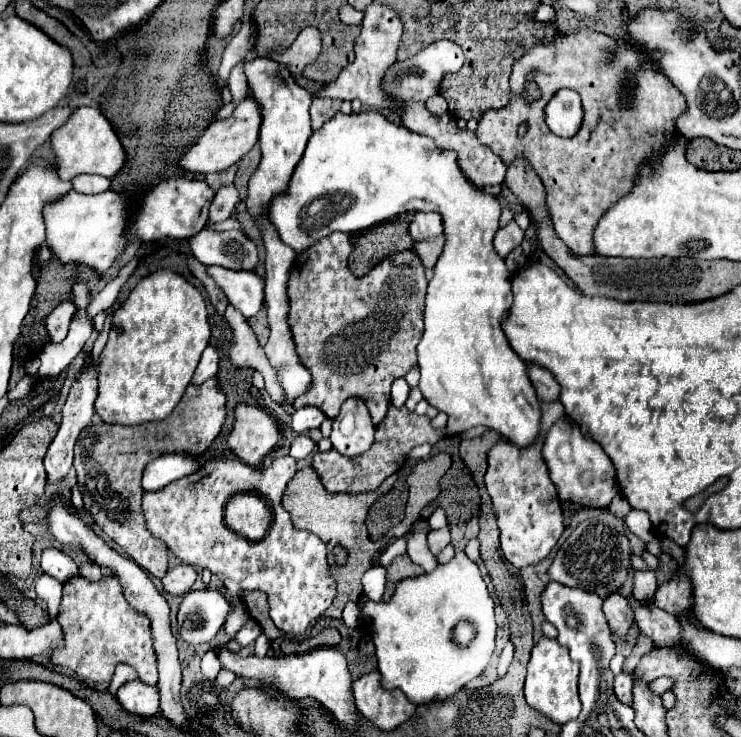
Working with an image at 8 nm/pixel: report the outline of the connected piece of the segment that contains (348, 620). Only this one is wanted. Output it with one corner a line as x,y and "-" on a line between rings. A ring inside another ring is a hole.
347,602
345,610
343,610
343,622
345,622
349,628
355,628
355,626
359,624
359,620
361,620
361,612
359,612
357,604
355,604
355,602

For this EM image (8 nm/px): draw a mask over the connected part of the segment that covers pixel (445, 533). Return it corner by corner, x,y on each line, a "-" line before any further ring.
441,528
441,530
433,530
427,536
429,548
433,554
439,554
447,544
449,544
449,528

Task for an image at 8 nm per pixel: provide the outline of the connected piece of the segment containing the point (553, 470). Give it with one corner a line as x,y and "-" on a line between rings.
567,418
557,420
553,424
553,428
547,432
547,438
545,438
545,444
543,444
543,460
549,468
549,476
555,484
561,500
571,500
571,502
577,502
577,504
587,506
587,508
607,508
611,504
611,500
619,494
619,486
617,486
617,480
615,480
615,466
613,466
611,458
605,454
601,444
587,440
579,432
579,426
577,424
571,426
571,422

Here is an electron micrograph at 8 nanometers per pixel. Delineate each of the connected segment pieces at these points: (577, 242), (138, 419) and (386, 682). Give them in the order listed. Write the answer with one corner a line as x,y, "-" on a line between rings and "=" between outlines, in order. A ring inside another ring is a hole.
581,30
575,34
561,34
557,42
533,46
521,60
517,60
511,72
511,102
505,108
485,112
485,116
479,120
477,126
477,138
485,146
489,146
507,166
521,156
531,164
531,168
545,186
547,206
557,236
571,248
573,254
581,256
581,254
595,254
593,232
597,222
619,198
629,194
629,188
633,188
641,168
651,164
651,160
661,150
669,148
675,142
675,138
679,136
677,118
683,116
685,112
687,112
685,96
671,84
671,80
663,72
653,68
651,60
645,54
601,32
-
529,72
533,72
535,82
541,84
539,86
541,98
533,100
531,104
525,100
525,82
-
561,88
579,92
583,100
583,110
585,110
583,124
573,138
559,138
545,124
543,108
549,102
549,98
-
625,96
631,96
633,100
629,106
623,106
-
521,122
529,122
529,132
525,138
517,136
517,128
=
173,270
145,276
113,316
109,340
101,352
99,396
95,412
107,424
143,424
165,420
179,404
209,344
205,300
=
459,550
447,564
439,564
433,574
443,576
423,574
403,580
389,602
375,604
367,600
363,606
363,616
371,620
383,688
403,690
413,704
445,702
485,670
495,650
493,598
477,564

